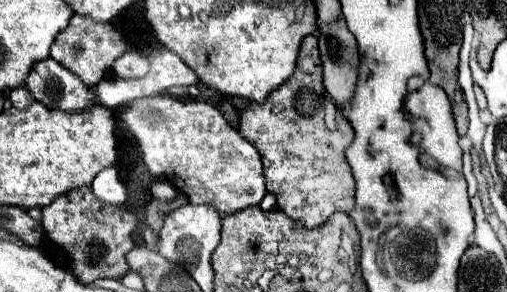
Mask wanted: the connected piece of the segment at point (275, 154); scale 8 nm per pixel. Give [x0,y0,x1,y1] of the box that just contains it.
[239,35,355,229]

